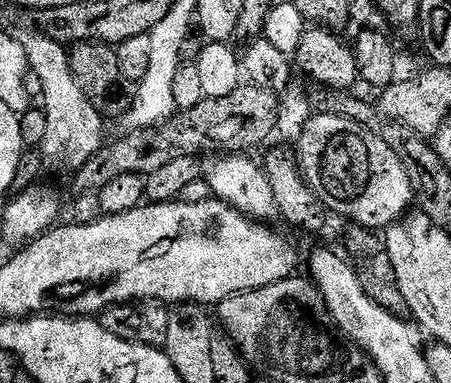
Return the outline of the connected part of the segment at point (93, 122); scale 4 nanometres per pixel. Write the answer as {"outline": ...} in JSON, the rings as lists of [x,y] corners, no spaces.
{"outline":[[[36,28],[16,30],[17,42],[26,49],[29,68],[39,75],[43,83],[43,112],[46,119],[46,134],[39,144],[44,164],[50,169],[62,169],[72,174],[82,169],[103,147],[101,141],[101,124],[103,118],[97,108],[89,102],[87,95],[75,83],[75,75],[69,66],[66,46],[55,43],[55,39],[46,37]]]}

